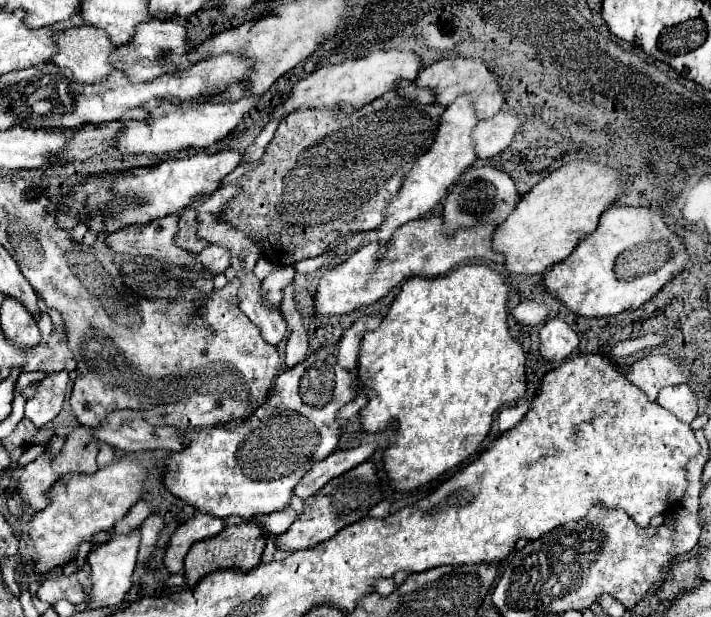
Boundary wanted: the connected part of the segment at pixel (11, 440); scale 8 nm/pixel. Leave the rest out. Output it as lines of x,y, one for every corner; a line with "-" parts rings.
22,419
18,423
18,427
14,429
14,433
4,439
4,447
8,451
14,451
16,447
24,445
24,443
30,443
30,445
46,445
50,441
52,433
50,431
44,431
44,429
36,429
28,419

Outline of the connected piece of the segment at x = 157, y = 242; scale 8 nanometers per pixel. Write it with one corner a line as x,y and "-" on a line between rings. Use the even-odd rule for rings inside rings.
168,215
146,225
140,233
136,227
124,227
106,237
108,249
128,255
128,257
148,257
162,263
186,265
192,263
192,253
180,251
174,243
178,215

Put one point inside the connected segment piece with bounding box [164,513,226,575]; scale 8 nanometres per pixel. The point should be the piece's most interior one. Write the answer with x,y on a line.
201,527

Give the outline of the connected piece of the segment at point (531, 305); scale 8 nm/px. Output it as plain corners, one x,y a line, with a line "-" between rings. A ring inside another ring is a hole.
524,301
524,303
520,303
518,307
512,309
512,315
516,317
518,323
536,327
536,325
542,325
548,319
548,309
542,303

